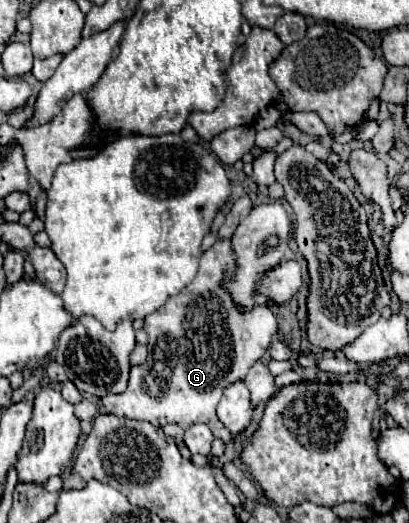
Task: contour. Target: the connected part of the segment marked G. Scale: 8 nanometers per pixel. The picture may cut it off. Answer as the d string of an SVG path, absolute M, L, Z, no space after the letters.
M218 240L210 250L206 250L198 264L196 278L172 300L166 302L164 308L152 312L144 318L144 330L148 334L148 360L142 366L130 370L128 388L120 394L108 394L102 398L102 404L110 414L126 416L134 420L148 420L154 426L164 424L178 424L180 428L190 428L192 424L208 424L212 434L226 444L230 442L232 434L224 428L224 424L216 416L216 404L220 400L220 392L224 392L224 384L232 380L244 378L250 366L262 358L266 348L270 346L272 336L276 334L276 318L272 312L264 312L266 308L254 308L246 312L244 308L236 306L228 292L220 288L220 280L230 276L236 268L236 256L232 252L230 240Z

